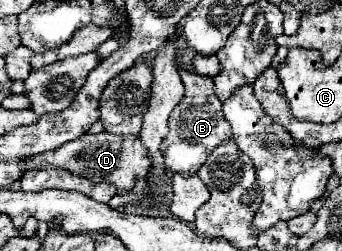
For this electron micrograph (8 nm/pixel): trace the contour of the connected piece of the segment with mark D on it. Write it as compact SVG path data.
M83 133L81 137L53 149L53 151L45 151L41 155L35 157L27 157L23 161L25 171L31 169L39 169L45 165L53 165L59 169L65 169L73 175L85 177L93 183L111 183L119 189L119 193L127 193L129 189L133 189L135 181L141 177L147 177L149 173L149 159L145 157L145 145L141 145L139 137L113 137L111 133Z

